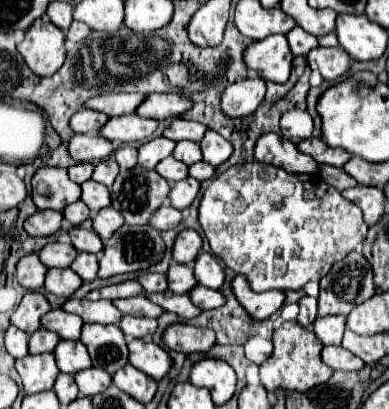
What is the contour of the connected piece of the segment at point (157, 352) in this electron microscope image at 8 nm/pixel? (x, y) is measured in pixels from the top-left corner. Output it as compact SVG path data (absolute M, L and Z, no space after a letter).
M151 339L129 341L129 363L153 377L155 381L161 381L173 365L169 353L163 347L155 345Z

